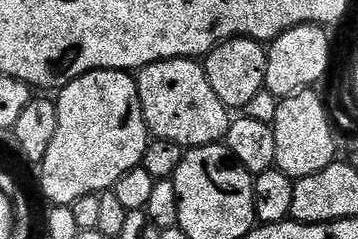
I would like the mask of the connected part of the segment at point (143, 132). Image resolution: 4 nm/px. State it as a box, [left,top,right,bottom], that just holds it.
[38,69,150,205]

